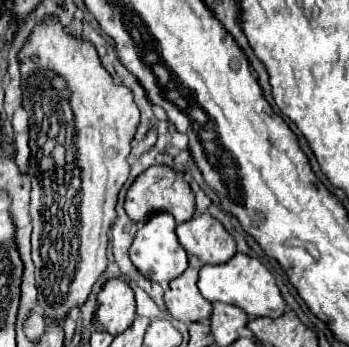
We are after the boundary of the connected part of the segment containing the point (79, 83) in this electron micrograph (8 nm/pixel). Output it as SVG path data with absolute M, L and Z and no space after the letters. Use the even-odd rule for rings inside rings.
M56 21L38 23L20 51L22 69L22 105L30 117L30 167L32 167L32 259L36 263L38 305L44 319L64 321L70 309L84 305L92 285L106 269L108 231L116 221L118 193L124 187L130 165L130 143L134 139L140 111L132 99L132 91L116 83L102 67L92 43L74 39ZM78 173L82 185L72 189L72 175Z

